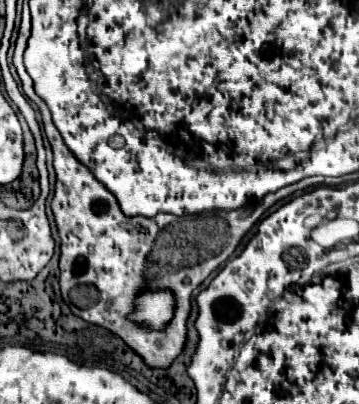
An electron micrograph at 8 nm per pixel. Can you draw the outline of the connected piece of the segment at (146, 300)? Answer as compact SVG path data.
M168 288L142 290L134 298L134 312L128 314L128 320L148 330L162 330L174 318L174 308L176 296Z

